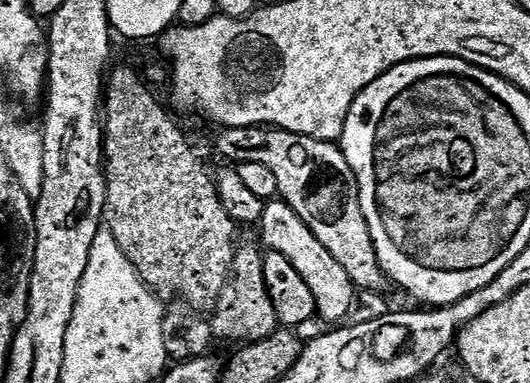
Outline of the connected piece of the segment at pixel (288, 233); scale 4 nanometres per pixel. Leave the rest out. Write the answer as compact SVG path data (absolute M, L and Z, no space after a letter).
M272 200L265 205L263 226L264 238L269 242L267 245L282 256L286 256L286 260L290 260L294 268L298 268L298 276L302 276L302 280L310 284L310 292L314 292L317 315L332 322L328 324L343 323L347 319L344 317L351 312L352 305L356 302L356 294L358 295L358 288L350 280L346 268L342 268L342 264L338 264L338 260L334 260L334 256L326 252L324 245L316 239L314 232L310 232L308 225L296 215L294 208L290 208L282 200Z

